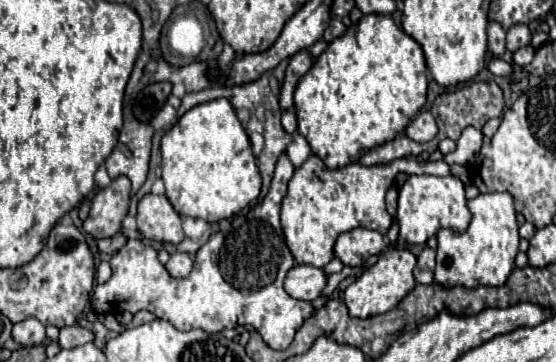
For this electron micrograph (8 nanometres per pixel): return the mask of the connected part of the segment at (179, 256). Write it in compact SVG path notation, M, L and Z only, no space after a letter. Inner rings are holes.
M173 253L167 261L167 271L171 277L175 279L181 279L181 277L187 277L191 273L191 267L193 267L193 259L191 255L187 253Z

